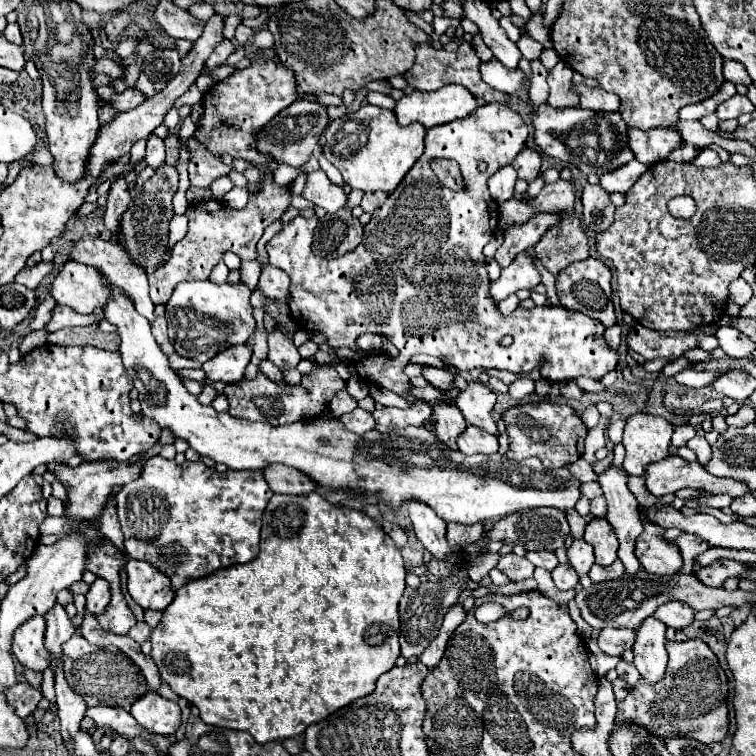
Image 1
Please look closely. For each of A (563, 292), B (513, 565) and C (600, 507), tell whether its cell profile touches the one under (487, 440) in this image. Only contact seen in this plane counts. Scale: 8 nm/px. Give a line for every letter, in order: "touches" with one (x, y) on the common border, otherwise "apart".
A: apart
B: apart
C: apart

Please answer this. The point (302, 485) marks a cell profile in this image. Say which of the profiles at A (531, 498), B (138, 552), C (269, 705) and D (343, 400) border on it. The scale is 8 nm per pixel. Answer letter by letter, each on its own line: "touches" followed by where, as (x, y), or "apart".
A: touches (293, 468)
B: touches (266, 482)
C: touches (294, 494)
D: apart

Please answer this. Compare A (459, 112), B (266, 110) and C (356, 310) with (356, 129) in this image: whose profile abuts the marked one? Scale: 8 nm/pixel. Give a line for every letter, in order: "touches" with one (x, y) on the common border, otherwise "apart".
A: touches (409, 123)
B: apart
C: touches (413, 165)

